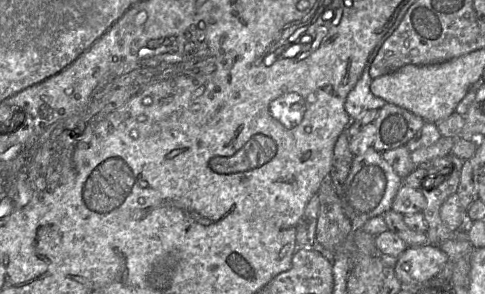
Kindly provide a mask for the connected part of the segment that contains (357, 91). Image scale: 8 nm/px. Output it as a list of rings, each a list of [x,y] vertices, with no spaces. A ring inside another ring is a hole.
[[[367,63],[362,76],[357,84],[349,92],[345,101],[345,110],[351,120],[356,120],[365,112],[373,109],[380,110],[387,102],[379,97],[376,97],[370,91],[372,78],[369,75],[369,67],[371,63]]]

